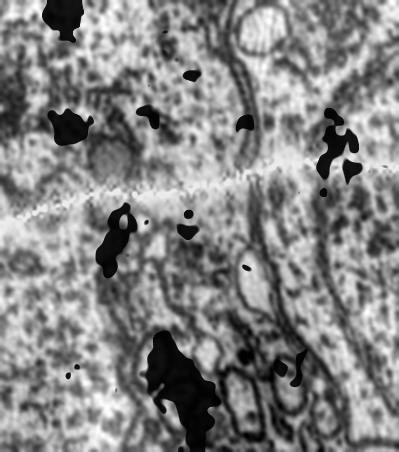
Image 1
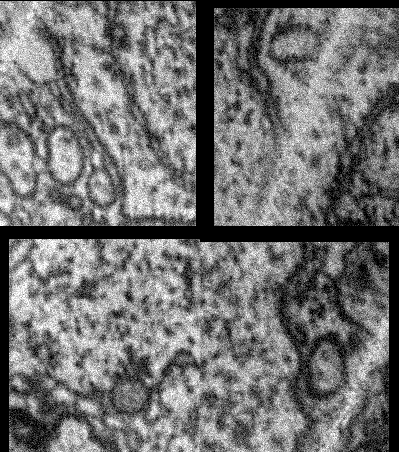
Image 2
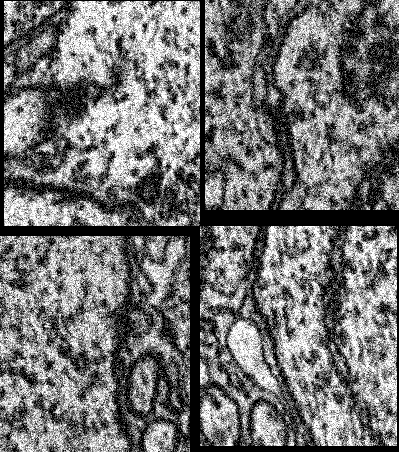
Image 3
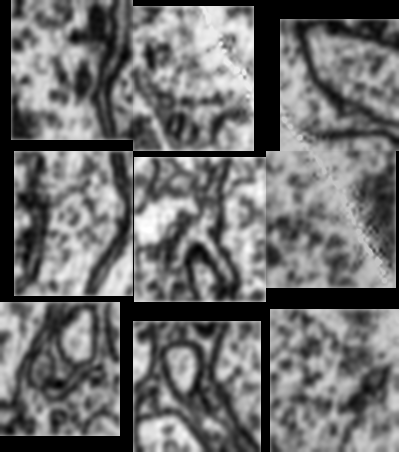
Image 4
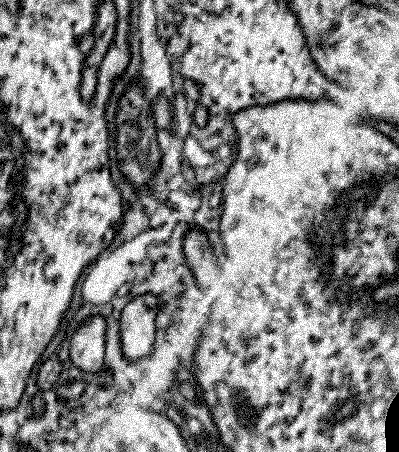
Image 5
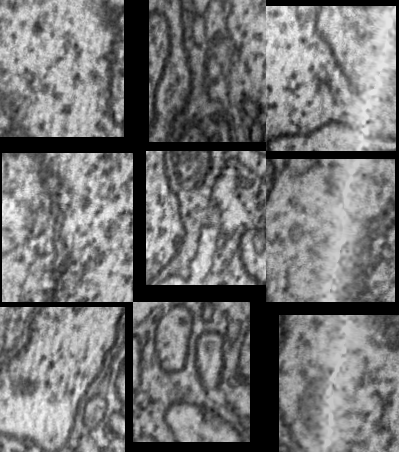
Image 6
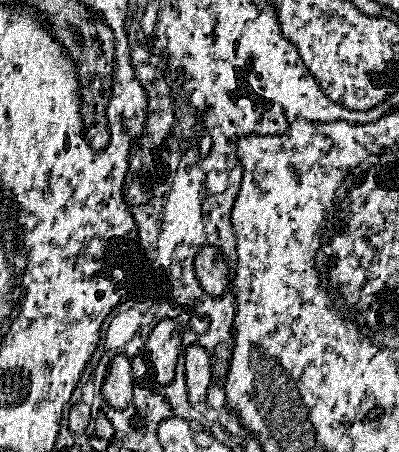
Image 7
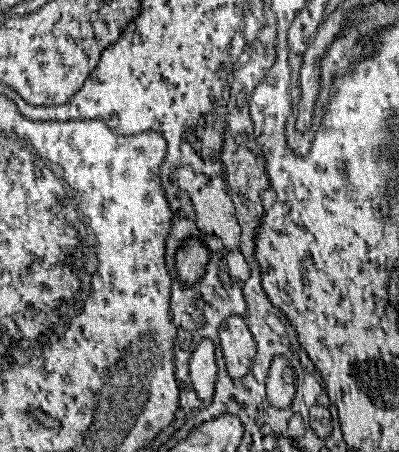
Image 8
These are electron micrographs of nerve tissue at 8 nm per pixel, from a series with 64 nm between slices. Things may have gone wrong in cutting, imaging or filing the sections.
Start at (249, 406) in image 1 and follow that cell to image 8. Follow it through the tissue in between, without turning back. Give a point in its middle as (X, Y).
(235, 336)

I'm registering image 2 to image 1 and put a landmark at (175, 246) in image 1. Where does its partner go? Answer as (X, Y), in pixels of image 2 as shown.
(345, 266)

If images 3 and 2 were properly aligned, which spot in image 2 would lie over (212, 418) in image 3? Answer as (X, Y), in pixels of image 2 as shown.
(8, 146)

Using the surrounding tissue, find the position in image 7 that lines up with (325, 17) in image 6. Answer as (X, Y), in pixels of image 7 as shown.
(293, 16)

